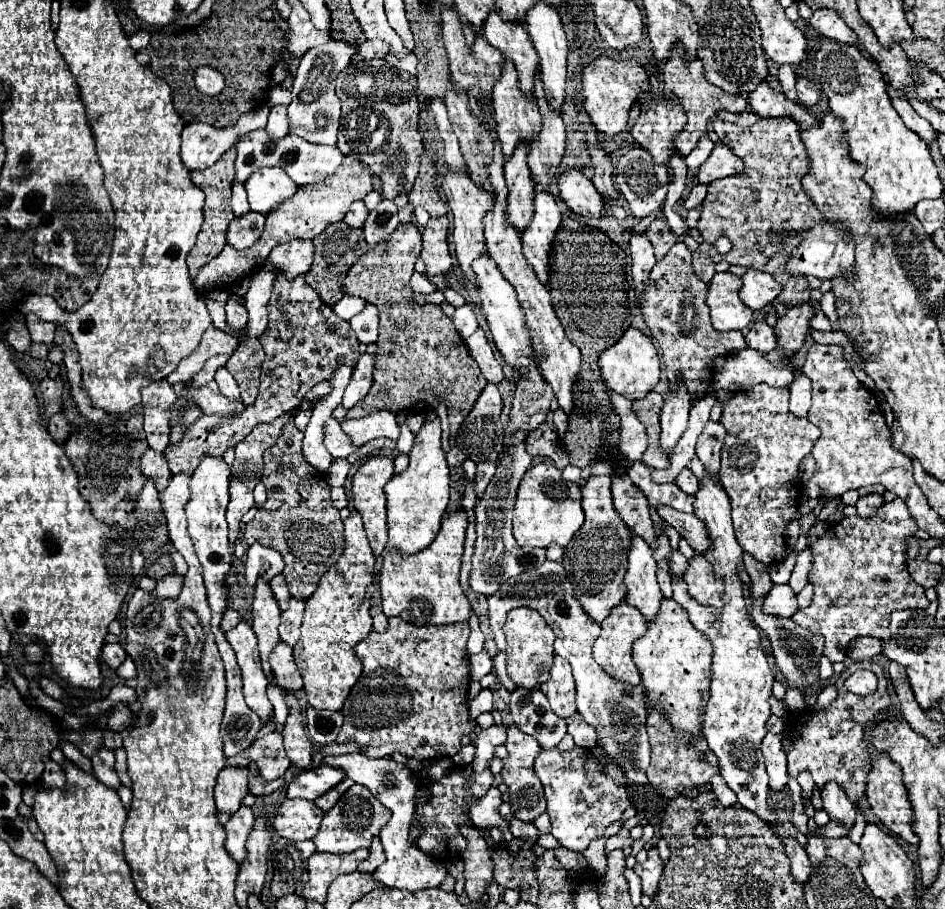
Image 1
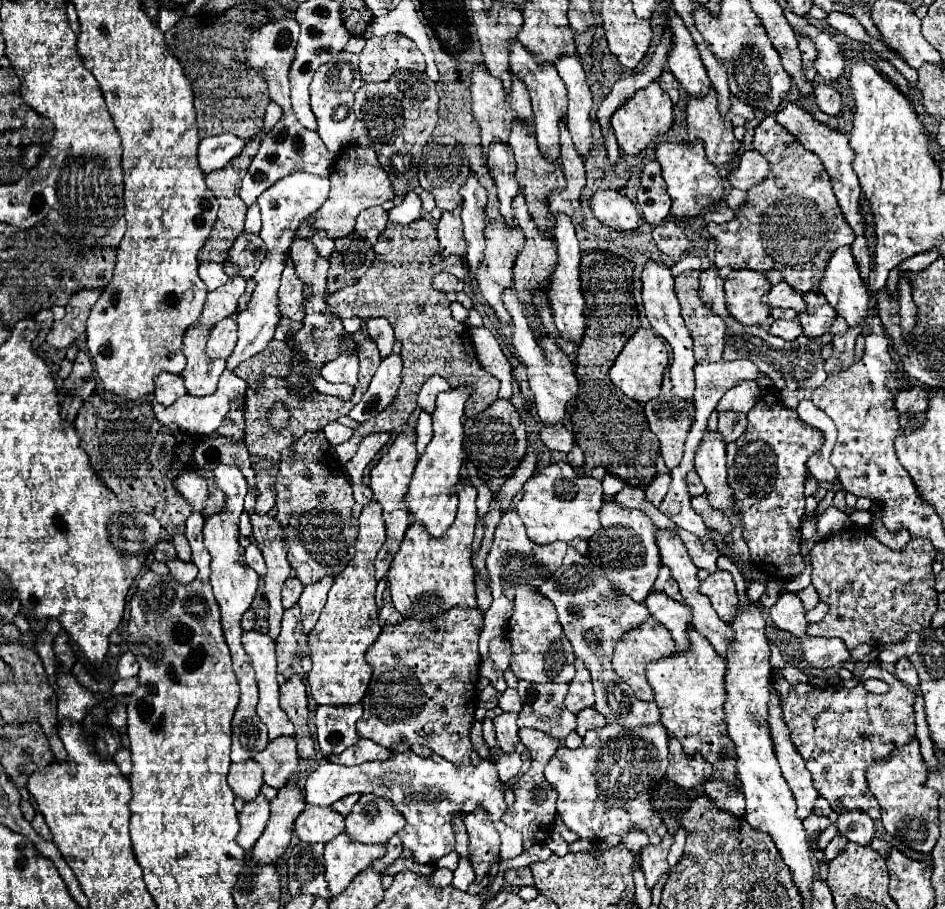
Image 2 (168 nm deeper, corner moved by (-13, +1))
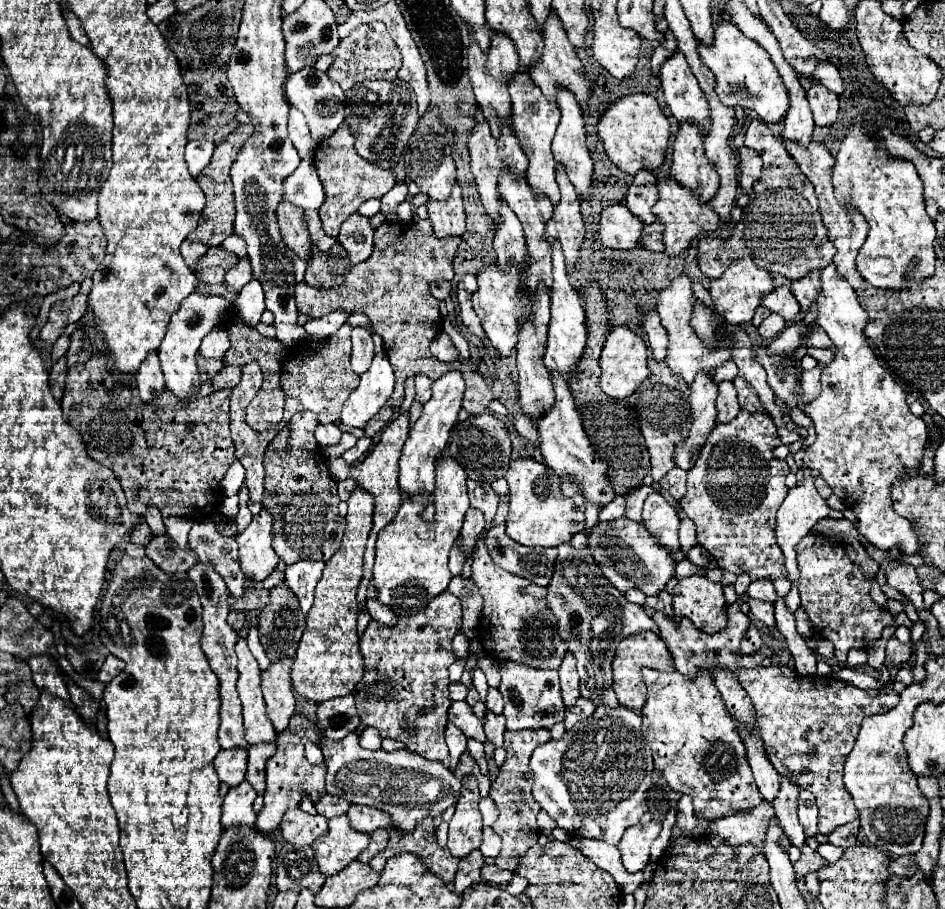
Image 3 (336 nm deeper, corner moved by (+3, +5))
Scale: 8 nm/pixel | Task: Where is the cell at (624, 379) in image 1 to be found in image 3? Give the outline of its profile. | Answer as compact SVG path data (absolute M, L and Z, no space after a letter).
M612 326L600 356L600 368L602 368L600 386L604 394L610 398L628 398L630 394L634 394L634 390L650 376L646 360L648 360L648 350L644 340L628 326Z

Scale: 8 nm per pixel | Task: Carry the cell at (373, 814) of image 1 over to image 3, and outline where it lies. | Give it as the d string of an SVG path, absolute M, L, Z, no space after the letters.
M352 804L348 810L348 820L352 822L352 828L364 834L372 834L378 828L388 828L392 824L392 818L376 808L364 808Z

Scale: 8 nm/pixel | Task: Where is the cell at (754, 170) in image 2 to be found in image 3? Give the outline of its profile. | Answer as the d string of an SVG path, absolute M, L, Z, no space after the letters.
M746 146L738 148L738 168L740 168L740 178L738 184L744 192L752 192L752 184L760 178L762 170L762 160L756 150L750 150Z

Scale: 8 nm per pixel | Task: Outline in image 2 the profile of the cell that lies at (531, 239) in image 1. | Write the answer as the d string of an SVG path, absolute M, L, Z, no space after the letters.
M568 216L556 218L556 246L558 246L558 268L552 274L548 298L550 298L552 312L554 312L558 336L572 342L574 346L578 346L584 338L586 318L584 318L584 296L582 296L582 288L580 288L580 248L578 248L574 224L568 220Z

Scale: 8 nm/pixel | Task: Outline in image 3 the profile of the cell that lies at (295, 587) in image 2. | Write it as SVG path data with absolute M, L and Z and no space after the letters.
M274 570L264 582L256 585L252 584L250 580L252 580L252 578L246 576L246 594L244 600L236 602L234 598L230 598L230 608L232 608L232 610L247 612L264 609L270 600L270 588L276 586L276 584L282 584L282 582L284 582L284 574L282 574L280 570Z

